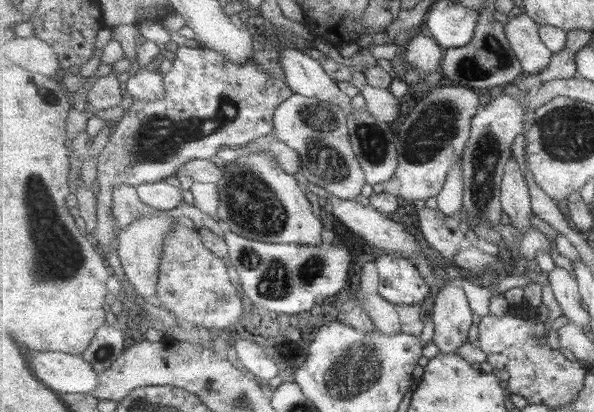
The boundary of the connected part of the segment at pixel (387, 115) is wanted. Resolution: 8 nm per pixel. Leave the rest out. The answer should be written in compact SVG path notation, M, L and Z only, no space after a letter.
M366 83L360 93L366 100L365 110L376 116L378 120L394 122L400 116L401 100L394 96L389 88L377 88Z

